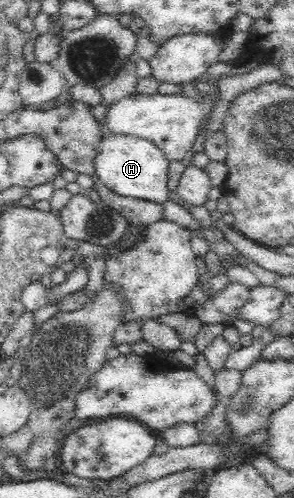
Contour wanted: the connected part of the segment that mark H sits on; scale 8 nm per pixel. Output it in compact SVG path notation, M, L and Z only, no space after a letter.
M131 136L101 138L95 158L97 175L109 189L130 199L137 198L161 206L169 199L167 182L171 163L167 153L155 146L155 143Z

